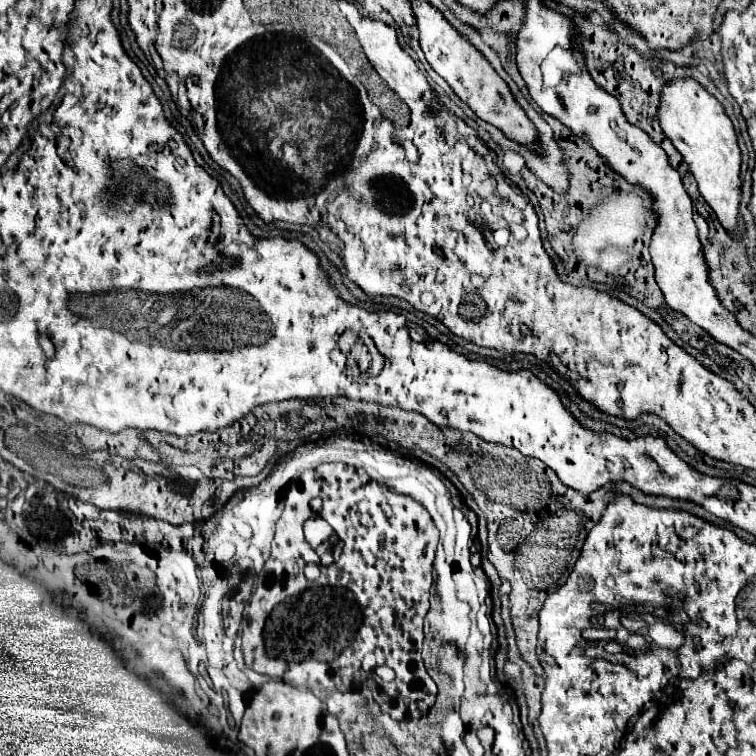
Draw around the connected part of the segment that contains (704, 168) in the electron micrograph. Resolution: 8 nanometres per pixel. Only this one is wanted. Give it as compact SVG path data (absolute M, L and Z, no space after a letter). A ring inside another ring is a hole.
M677 79L663 87L663 99L659 105L659 121L665 135L683 155L689 165L699 193L715 211L723 229L735 239L743 241L747 227L739 215L741 203L741 153L737 147L737 135L731 119L725 115L721 103L709 95L695 79Z

